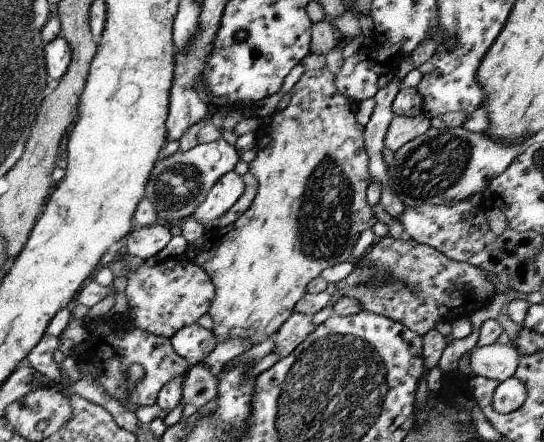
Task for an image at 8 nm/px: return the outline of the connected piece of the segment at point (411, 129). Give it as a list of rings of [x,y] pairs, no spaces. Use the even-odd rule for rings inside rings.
[[[425,114],[414,117],[394,115],[385,135],[385,147],[398,151],[405,143],[422,135],[430,127],[430,119]]]

